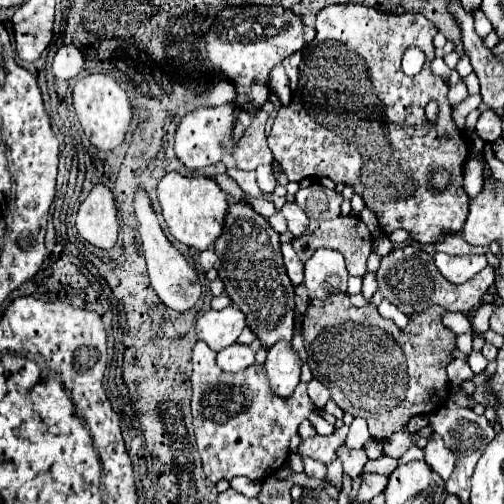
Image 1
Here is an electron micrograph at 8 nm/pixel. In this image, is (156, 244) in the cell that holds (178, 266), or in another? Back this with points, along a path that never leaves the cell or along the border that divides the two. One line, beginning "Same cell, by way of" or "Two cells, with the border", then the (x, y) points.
Same cell, by way of (162, 261)

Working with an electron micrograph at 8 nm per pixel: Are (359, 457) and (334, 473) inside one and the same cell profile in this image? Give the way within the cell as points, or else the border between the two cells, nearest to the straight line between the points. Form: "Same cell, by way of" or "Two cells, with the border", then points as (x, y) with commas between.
Two cells, with the border (337, 459), (339, 459), (342, 462), (342, 469), (344, 475)

